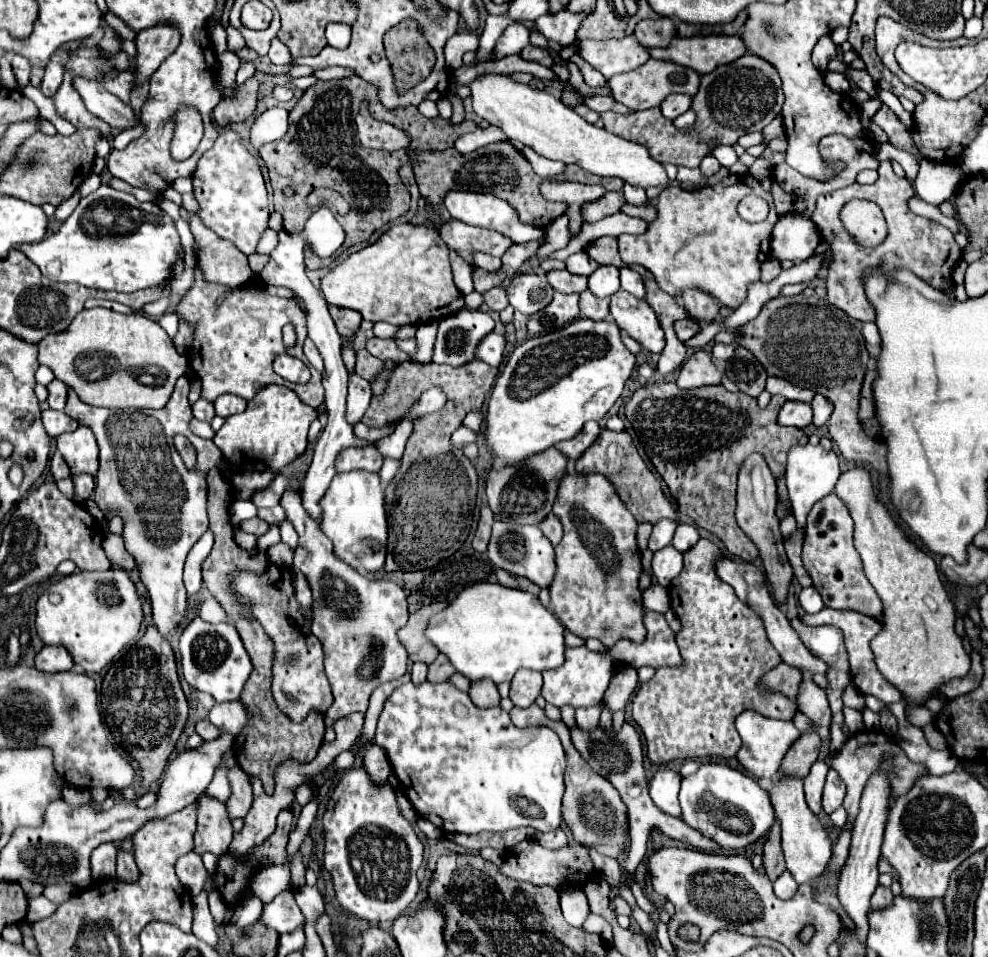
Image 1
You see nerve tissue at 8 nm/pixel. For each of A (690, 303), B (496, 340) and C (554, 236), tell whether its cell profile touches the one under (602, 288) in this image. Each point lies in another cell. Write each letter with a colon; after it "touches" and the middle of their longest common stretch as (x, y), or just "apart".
A: apart
B: apart
C: apart

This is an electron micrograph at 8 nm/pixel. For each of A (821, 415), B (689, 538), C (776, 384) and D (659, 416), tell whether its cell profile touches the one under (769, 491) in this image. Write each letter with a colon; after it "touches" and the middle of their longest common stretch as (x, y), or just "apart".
A: apart
B: apart
C: apart
D: touches (764, 461)

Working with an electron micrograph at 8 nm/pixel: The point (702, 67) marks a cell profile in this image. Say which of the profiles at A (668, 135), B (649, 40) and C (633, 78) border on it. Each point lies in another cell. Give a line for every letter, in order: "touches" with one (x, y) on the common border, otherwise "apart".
A: touches (724, 64)
B: touches (664, 46)
C: touches (677, 63)

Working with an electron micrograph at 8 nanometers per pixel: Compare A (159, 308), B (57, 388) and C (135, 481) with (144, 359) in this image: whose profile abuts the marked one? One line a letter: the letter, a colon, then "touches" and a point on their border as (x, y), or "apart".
A: touches (148, 315)
B: touches (62, 381)
C: touches (126, 408)

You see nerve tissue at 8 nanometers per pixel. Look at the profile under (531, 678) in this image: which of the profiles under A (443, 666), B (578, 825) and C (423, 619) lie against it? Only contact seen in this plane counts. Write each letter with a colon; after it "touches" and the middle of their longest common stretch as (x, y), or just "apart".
A: apart
B: touches (523, 707)
C: apart

